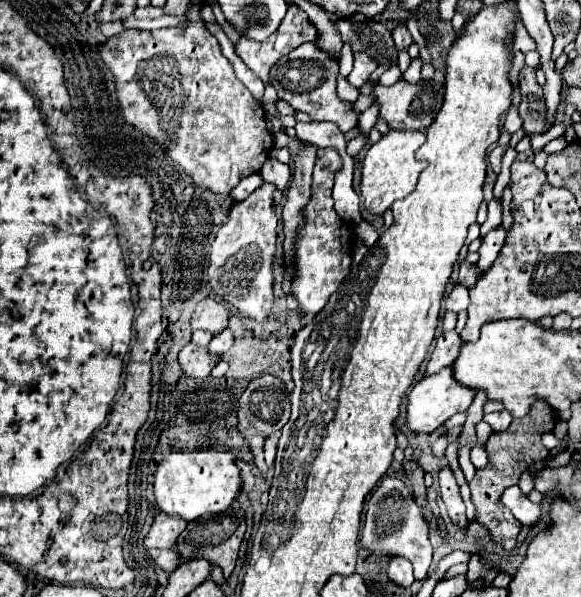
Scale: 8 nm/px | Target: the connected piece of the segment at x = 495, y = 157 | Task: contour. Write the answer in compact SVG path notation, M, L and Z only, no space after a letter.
M496 145L494 149L492 149L492 153L490 153L490 165L492 165L492 171L498 175L500 173L500 161L502 161L502 155L504 155L504 151L506 151L508 147L506 145Z

